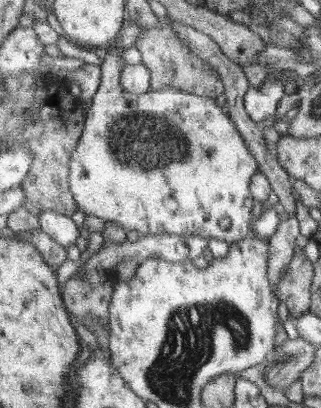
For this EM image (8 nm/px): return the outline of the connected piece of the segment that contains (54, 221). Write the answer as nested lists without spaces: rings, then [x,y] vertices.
[[[47,209],[47,212],[40,214],[39,220],[42,230],[66,249],[74,245],[78,237],[85,235],[81,225],[74,223],[70,216],[56,210]]]

